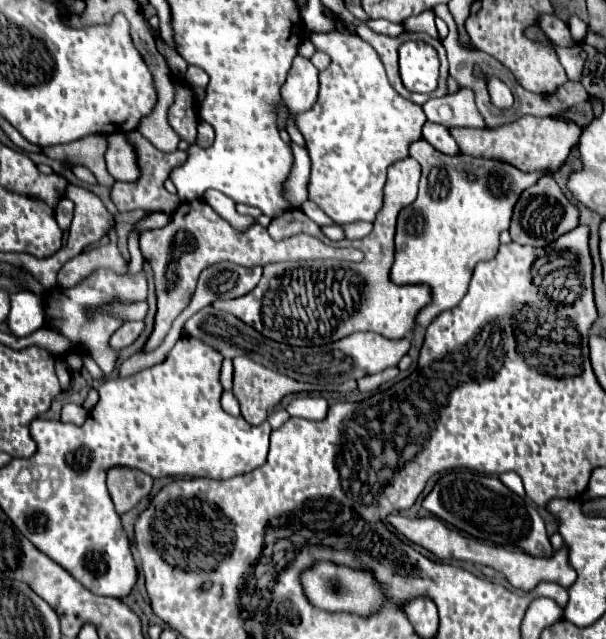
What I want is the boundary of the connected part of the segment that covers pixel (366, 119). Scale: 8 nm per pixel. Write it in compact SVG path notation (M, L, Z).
M310 32L308 40L316 48L330 48L330 66L320 72L320 92L314 106L294 116L300 128L306 148L312 160L312 176L308 184L308 198L316 202L336 224L348 224L356 220L372 222L376 212L382 208L382 188L386 182L386 168L398 160L408 158L408 146L422 138L422 126L426 116L422 108L402 98L390 86L384 66L376 50L350 32Z

